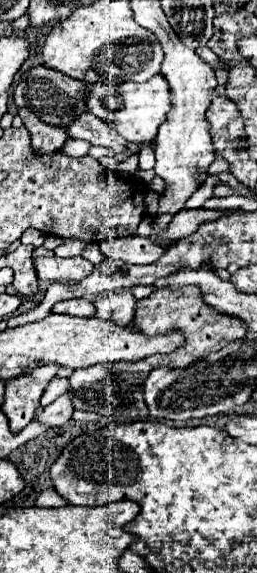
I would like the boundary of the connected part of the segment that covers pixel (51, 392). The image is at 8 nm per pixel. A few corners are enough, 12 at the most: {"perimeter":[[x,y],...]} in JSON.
{"perimeter":[[54,377],[46,387],[40,409],[68,393],[70,381],[66,377]]}

